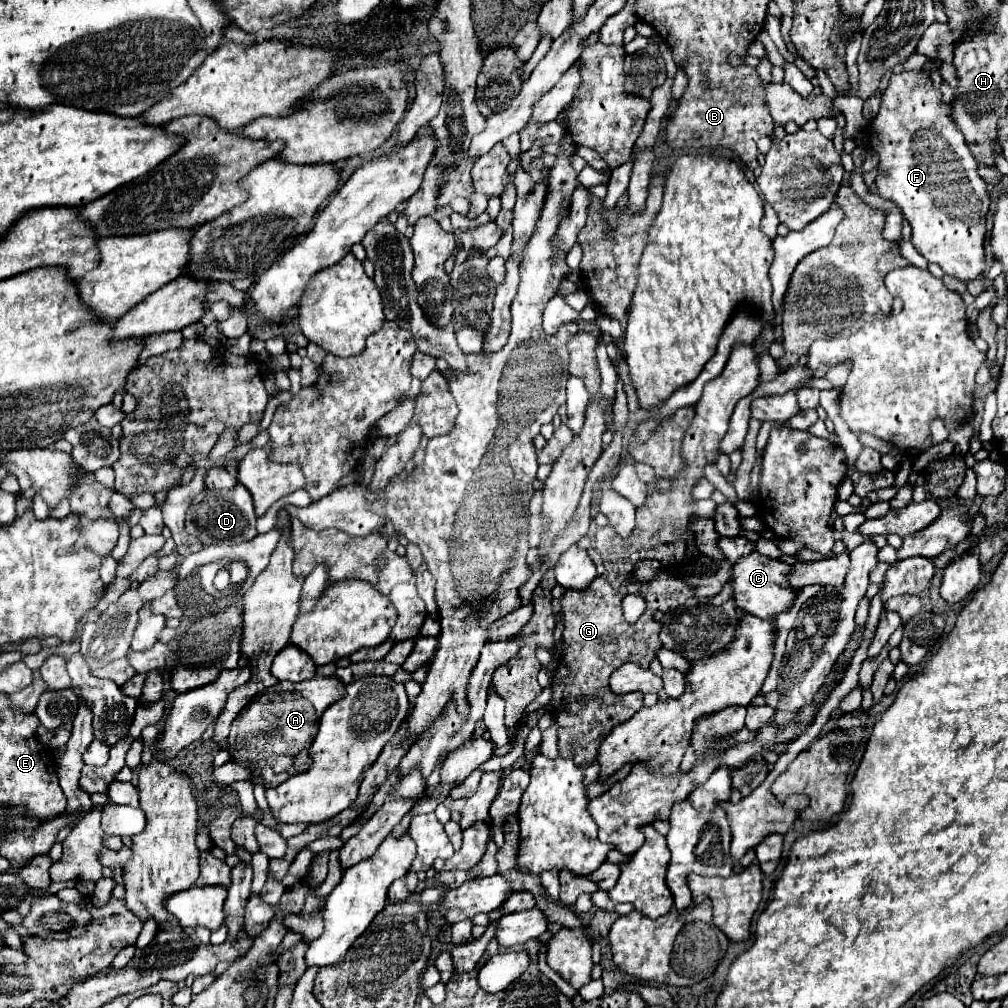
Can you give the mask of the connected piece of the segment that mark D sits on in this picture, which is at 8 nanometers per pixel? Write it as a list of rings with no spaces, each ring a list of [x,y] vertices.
[[[240,483],[224,491],[204,489],[194,497],[186,511],[186,531],[188,535],[194,535],[202,545],[238,545],[254,539],[258,533],[250,491]]]

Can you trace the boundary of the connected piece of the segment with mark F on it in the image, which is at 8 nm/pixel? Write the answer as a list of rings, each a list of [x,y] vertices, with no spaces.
[[[902,71],[890,77],[888,87],[882,93],[880,111],[870,123],[870,147],[878,155],[878,195],[892,201],[902,209],[906,221],[912,227],[912,245],[930,263],[938,263],[944,273],[970,281],[984,271],[984,235],[986,213],[990,195],[986,181],[976,171],[976,159],[972,157],[962,131],[952,119],[952,105],[942,101],[942,93],[934,87],[932,79],[924,71]]]

